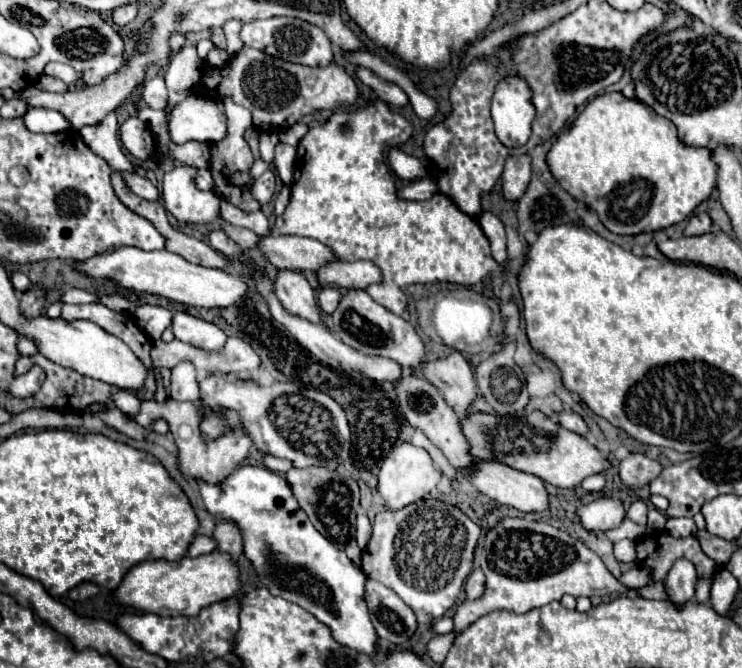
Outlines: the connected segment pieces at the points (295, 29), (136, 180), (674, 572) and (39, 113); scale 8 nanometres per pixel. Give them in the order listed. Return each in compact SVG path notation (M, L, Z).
M268 18L268 20L246 22L240 30L240 40L246 46L252 46L256 50L264 50L266 54L270 54L274 58L282 58L282 60L294 62L294 64L326 66L334 60L330 38L318 26L312 26L308 22L300 22L298 18Z
M122 172L122 174L124 174L124 182L128 182L128 188L136 196L146 198L146 200L156 200L158 198L158 190L148 178L144 178L144 176L136 174L136 172Z
M686 558L674 562L672 570L666 576L666 592L674 604L684 604L694 598L694 588L698 582L696 566Z
M30 108L22 116L22 120L24 120L28 130L38 132L38 134L58 134L58 132L72 130L72 126L68 126L68 120L60 112L56 112L56 110Z

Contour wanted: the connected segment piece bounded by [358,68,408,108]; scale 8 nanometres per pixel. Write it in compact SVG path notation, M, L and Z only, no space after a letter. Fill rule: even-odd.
M360 68L358 78L360 78L366 86L370 86L370 88L376 92L376 96L380 96L380 98L382 98L384 102L388 102L390 106L398 106L398 108L408 106L408 96L406 96L406 92L404 92L400 86L396 86L396 84L392 84L392 82L380 78L380 76L376 76L372 70Z

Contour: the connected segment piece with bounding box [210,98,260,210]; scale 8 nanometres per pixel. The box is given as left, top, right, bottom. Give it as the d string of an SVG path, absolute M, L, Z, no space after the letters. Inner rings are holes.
M224 98L224 108L226 108L226 116L228 116L228 136L222 142L212 144L212 176L214 176L214 192L218 196L228 198L230 202L234 202L236 206L244 208L244 210L258 210L260 204L250 196L250 186L252 186L252 178L248 174L254 158L250 152L250 146L244 140L244 130L248 126L252 126L252 114L248 108L232 102L232 98Z

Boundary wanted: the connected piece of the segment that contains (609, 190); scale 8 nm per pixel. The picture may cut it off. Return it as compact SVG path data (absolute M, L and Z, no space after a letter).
M606 92L602 96L596 96L580 114L578 118L572 122L572 126L568 128L566 134L560 134L556 138L556 142L552 144L548 156L546 156L548 168L552 170L552 176L556 178L556 182L568 190L568 194L572 194L572 198L576 198L578 202L584 202L586 206L590 206L592 210L598 212L600 222L614 234L642 234L642 232L654 232L654 230L662 230L668 228L676 222L682 222L686 216L692 214L692 210L706 200L714 186L716 186L716 162L712 160L712 152L704 150L704 148L696 148L696 146L684 146L684 142L678 140L676 136L676 126L668 120L658 116L650 106L644 106L644 102L636 100L636 98L626 98L622 92Z

